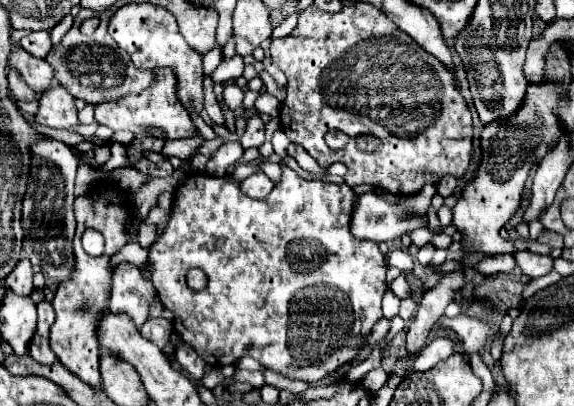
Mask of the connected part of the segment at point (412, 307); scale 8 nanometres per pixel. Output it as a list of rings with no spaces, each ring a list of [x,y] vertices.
[[[405,298],[405,300],[401,300],[400,308],[399,308],[399,316],[407,321],[410,318],[414,318],[417,314],[417,303],[413,298]]]

